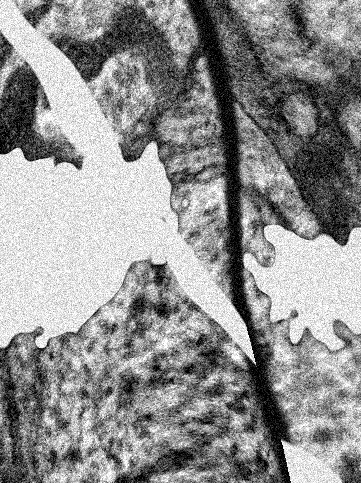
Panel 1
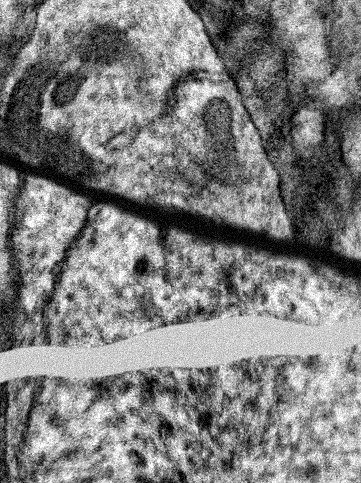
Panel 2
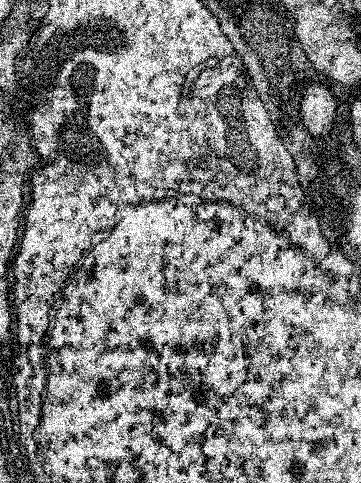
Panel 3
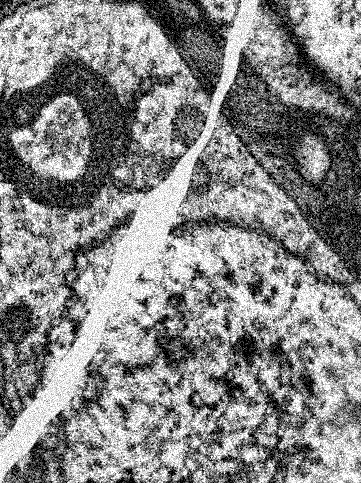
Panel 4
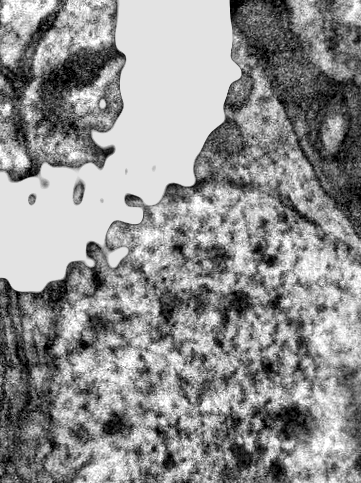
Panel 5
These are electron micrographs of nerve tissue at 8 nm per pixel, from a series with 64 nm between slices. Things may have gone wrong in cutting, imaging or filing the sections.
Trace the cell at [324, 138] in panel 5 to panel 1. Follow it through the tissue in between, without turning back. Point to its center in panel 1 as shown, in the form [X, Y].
[300, 114]

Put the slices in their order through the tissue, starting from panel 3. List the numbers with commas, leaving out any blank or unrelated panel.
3, 2, 1, 4, 5

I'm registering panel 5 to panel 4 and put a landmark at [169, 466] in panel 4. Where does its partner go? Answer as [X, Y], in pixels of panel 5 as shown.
[157, 411]

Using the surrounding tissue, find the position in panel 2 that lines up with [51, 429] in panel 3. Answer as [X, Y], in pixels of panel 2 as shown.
[37, 450]

